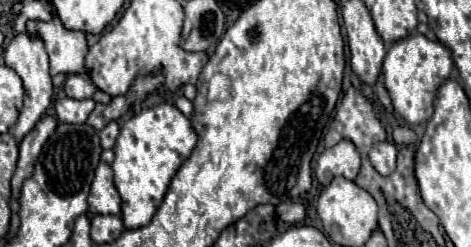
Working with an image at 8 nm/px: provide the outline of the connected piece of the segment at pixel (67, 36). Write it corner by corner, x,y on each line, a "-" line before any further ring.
54,16
50,22
28,22
26,30
44,40
52,76
84,72
84,56
88,46
82,32
66,30
58,16

